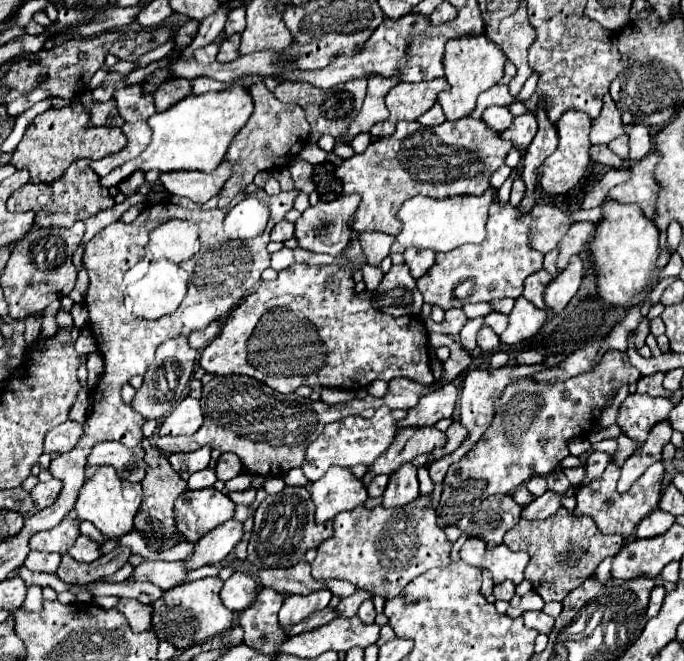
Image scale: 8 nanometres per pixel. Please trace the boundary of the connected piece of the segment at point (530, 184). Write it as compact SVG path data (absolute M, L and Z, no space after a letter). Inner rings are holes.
M543 101L537 103L535 117L537 117L537 123L539 123L539 131L537 131L535 139L531 141L531 145L527 147L525 159L523 159L523 181L527 183L527 195L521 201L521 207L533 207L533 203L535 203L533 201L533 191L535 191L535 181L537 181L539 167L549 157L549 153L553 153L555 147L557 147L557 129L549 121Z

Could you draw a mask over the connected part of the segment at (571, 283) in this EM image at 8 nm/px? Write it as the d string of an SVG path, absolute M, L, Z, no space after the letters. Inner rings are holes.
M573 257L569 267L561 271L553 283L545 289L545 303L551 311L559 313L567 307L571 297L577 293L583 279L583 261L579 257Z

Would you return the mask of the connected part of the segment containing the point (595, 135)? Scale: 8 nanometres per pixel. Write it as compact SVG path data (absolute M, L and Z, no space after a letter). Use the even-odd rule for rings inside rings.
M611 95L603 97L603 109L599 113L599 117L593 119L593 127L591 127L591 143L593 145L605 145L609 141L613 141L617 135L625 133L625 125L621 123L621 113L617 111Z

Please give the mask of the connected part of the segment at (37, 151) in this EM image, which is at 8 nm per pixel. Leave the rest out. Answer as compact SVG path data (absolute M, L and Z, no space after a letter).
M71 101L61 109L47 109L33 119L21 143L13 151L11 165L17 169L27 169L31 183L49 183L61 177L75 159L103 159L105 155L121 151L125 147L123 141L125 135L121 129L91 125L91 115L85 105L81 101Z

